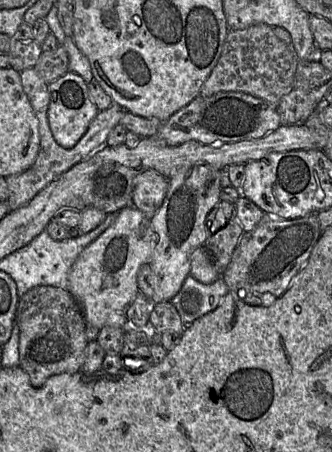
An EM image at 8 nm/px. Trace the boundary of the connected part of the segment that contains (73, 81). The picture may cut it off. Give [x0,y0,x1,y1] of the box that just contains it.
[48,71,99,148]

